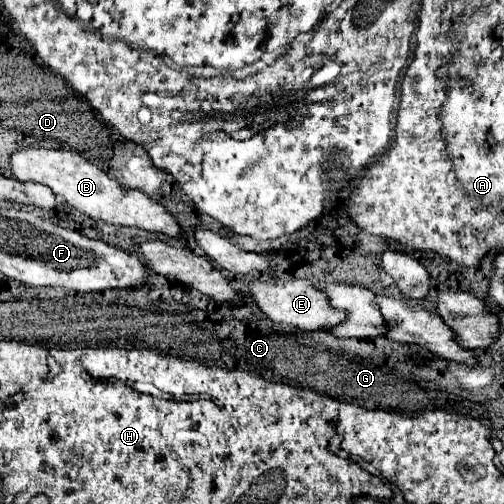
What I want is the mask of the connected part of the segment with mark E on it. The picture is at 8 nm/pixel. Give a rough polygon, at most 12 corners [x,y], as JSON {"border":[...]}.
{"border":[[254,281],[252,299],[276,323],[326,331],[348,317],[310,281]]}

